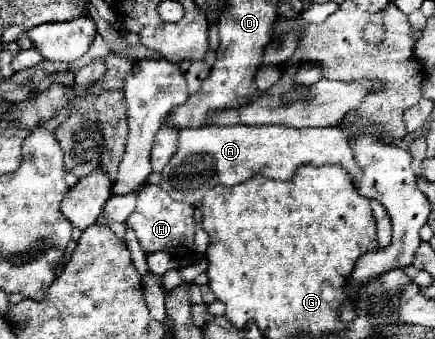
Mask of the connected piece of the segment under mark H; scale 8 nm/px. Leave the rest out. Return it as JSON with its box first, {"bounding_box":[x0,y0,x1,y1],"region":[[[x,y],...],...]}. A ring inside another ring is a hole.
{"bounding_box":[128,184,196,258],"region":[[[148,184],[138,194],[136,210],[130,214],[128,224],[134,228],[138,242],[146,254],[150,252],[168,252],[172,258],[188,258],[192,256],[192,240],[194,240],[194,226],[196,226],[196,212],[190,204],[176,202],[164,192],[162,186]]]}

